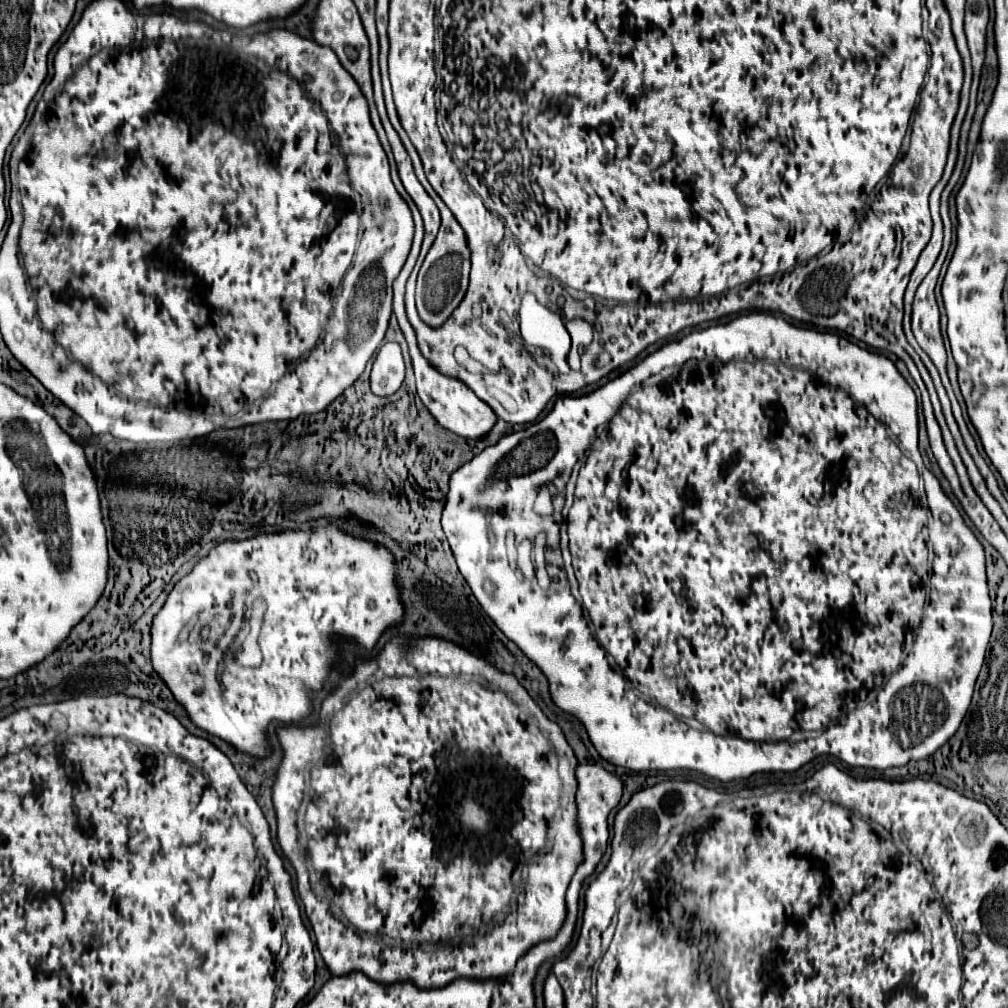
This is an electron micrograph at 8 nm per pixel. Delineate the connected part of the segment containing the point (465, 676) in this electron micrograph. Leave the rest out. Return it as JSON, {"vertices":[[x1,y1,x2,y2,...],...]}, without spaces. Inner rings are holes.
{"vertices":[[392,639,392,641,388,641,388,643,386,643,386,647,384,647,384,651,382,651,382,653,380,653,380,655,378,655,378,657,376,657,376,659,372,659,372,661,360,661,360,663,358,663,358,667,356,667,356,673,354,673,354,675,352,675,352,677,348,677,348,679,344,679,344,681,341,681,341,682,340,682,340,684,339,684,339,686,338,686,338,687,337,687,337,689,336,689,336,690,334,690,334,691,333,691,333,692,332,692,332,693,330,693,330,694,329,694,329,695,328,695,328,696,327,696,327,697,326,697,326,698,325,698,325,699,324,699,324,700,323,700,323,702,322,702,322,706,321,706,321,710,323,710,323,718,324,718,324,719,323,719,323,720,324,720,324,722,325,722,325,719,326,719,326,712,338,712,338,713,336,713,336,715,334,715,334,717,332,717,332,721,330,721,330,739,332,739,332,745,330,745,330,749,332,749,332,761,330,761,330,763,326,763,326,761,324,761,324,763,322,763,322,761,320,761,320,763,316,763,316,762,318,762,318,761,319,761,319,760,320,760,320,759,322,759,322,757,325,757,325,752,324,752,324,746,325,746,325,744,322,744,322,743,330,743,330,740,329,740,329,736,328,736,328,734,326,734,326,733,322,733,322,734,321,734,321,735,318,735,318,733,317,733,317,732,316,732,316,731,314,731,314,726,307,726,307,727,301,727,301,726,290,726,290,727,286,727,286,729,280,729,280,731,278,731,278,737,280,737,280,743,282,743,282,749,284,749,284,761,282,761,282,765,280,765,280,769,278,769,278,777,276,777,276,785,274,785,274,791,272,791,272,793,274,793,274,807,276,807,276,815,278,815,278,843,280,843,280,847,282,847,282,851,284,851,284,855,286,855,286,857,288,857,288,859,290,859,290,861,292,861,292,865,294,865,294,869,296,869,296,876,297,876,297,890,298,890,298,893,300,893,300,899,302,899,302,903,304,903,304,907,306,907,306,915,308,915,308,919,310,919,310,923,312,923,312,929,314,929,314,933,316,933,316,945,318,945,318,949,320,949,320,955,322,955,322,957,324,957,324,961,326,961,326,965,328,965,328,969,330,969,330,973,332,973,332,975,346,975,346,973,350,973,350,971,362,971,362,973,364,973,364,975,368,975,368,977,370,977,370,979,374,979,374,981,380,981,380,983,396,983,396,981,414,981,414,983,416,983,416,985,418,985,418,987,444,987,444,985,448,985,448,983,450,983,450,981,454,981,454,979,458,979,458,977,476,977,476,979,488,979,488,977,504,977,504,975,510,975,510,973,512,973,512,971,514,971,514,965,516,965,516,961,518,961,518,959,520,959,520,957,522,957,522,955,524,955,524,953,526,953,526,951,528,951,528,949,530,949,530,947,532,947,532,945,536,945,536,943,540,943,540,941,544,941,544,939,550,939,550,937,554,937,554,935,556,935,556,933,558,933,558,929,560,929,560,927,562,927,562,923,564,923,564,917,566,917,566,903,564,903,564,893,566,893,566,887,568,887,568,883,570,883,570,879,572,879,572,875,574,875,574,871,576,871,576,867,578,867,578,863,580,863,580,861,582,861,582,843,580,843,580,841,578,841,578,839,580,839,580,835,578,835,578,831,576,831,576,821,574,821,574,819,576,819,576,800,575,800,575,792,576,792,576,791,571,791,571,790,572,790,572,789,565,789,565,788,563,788,563,789,562,789,562,783,560,783,560,777,558,777,558,757,556,757,556,755,554,755,554,751,552,751,552,749,550,749,550,745,548,745,548,741,546,741,546,739,544,739,544,737,542,737,542,733,540,733,540,731,538,731,538,729,536,729,536,727,526,727,526,725,524,725,524,723,522,723,522,721,520,721,520,717,518,717,518,715,520,715,520,709,518,709,518,705,520,705,520,707,528,707,528,709,530,709,530,713,532,713,532,715,534,715,534,717,536,717,536,721,538,721,538,727,540,727,540,731,542,731,542,733,544,733,544,737,546,737,546,739,548,739,548,741,550,741,550,745,552,745,552,747,554,747,554,751,556,751,556,755,566,755,566,757,568,757,568,759,570,759,570,769,574,769,574,767,576,767,576,759,574,759,574,753,572,753,572,749,570,749,570,745,566,745,566,739,564,739,564,735,562,735,562,731,560,731,560,727,558,727,558,725,556,725,556,723,552,723,552,721,548,721,548,719,546,719,546,717,544,717,544,713,542,713,542,711,540,711,540,707,538,707,538,705,536,705,536,703,534,703,534,701,532,701,532,697,528,697,528,695,526,695,526,693,524,693,524,689,522,689,522,687,520,687,520,685,518,685,518,681,516,681,516,679,514,679,514,677,504,677,504,675,500,675,500,673,498,673,498,671,496,671,496,669,492,669,492,667,488,667,488,665,486,665,486,663,484,663,484,661,480,661,480,659,476,659,476,657,474,657,474,655,470,655,470,653,468,653,468,651,464,651,464,649,460,649,460,647,456,647,456,645,452,645,452,643,448,643,448,641,440,641,440,639,424,639,424,641,416,641,416,643,414,643,414,645,412,645,412,647,410,647,410,649,406,649,406,651,404,651,404,649,402,649,402,643,400,643,400,639],[425,673,434,673,434,675,437,675,437,674,447,674,447,676,448,676,448,677,434,677,434,675,424,675,424,677,393,677,393,676,403,676,403,675,408,675,408,676,414,676,414,675,416,675,416,676,421,676,421,675,423,675,423,674,425,674],[478,677,484,677,484,679,486,679,486,681,488,681,488,683,490,683,490,685,488,685,488,687,484,687,484,685,480,685,480,681,482,681,482,679,478,679],[314,763,316,763,316,765,314,765,314,769,312,769,312,775,310,775,310,779,312,779,312,783,310,783,310,785,312,785,312,787,310,787,310,788,309,788,309,781,308,781,308,778,307,778,307,776,306,776,306,774,305,774,305,773,306,773,306,767,308,767,308,765,312,765,312,764,314,764],[558,807,562,807,562,825,560,825,560,827,558,827,558,829,554,829,554,833,552,833,552,835,550,835,550,837,548,837,548,839,546,839,546,827,548,827,548,823,550,823,550,819,552,819,552,817,554,817,554,813,556,813,556,811,558,811],[305,814,306,814,306,817,304,817,304,825,306,825,306,833,308,833,308,855,310,855,310,859,312,859,312,863,314,863,314,867,316,867,316,871,320,871,320,873,322,873,322,875,324,875,324,877,328,877,328,881,330,881,330,885,332,885,332,887,334,887,334,889,336,889,336,895,338,895,338,901,340,901,340,909,342,909,342,915,344,915,344,919,346,919,346,921,338,921,338,919,336,919,336,917,334,917,334,915,332,915,332,913,330,913,330,909,326,909,326,899,318,899,318,897,316,897,316,895,314,895,314,889,312,889,312,885,310,885,310,881,308,881,308,867,306,867,306,855,304,855,304,853,300,853,300,829,298,829,298,823,296,823,296,821,300,821,300,817,302,817,302,816,305,816],[514,829,518,829,518,833,522,833,522,837,514,837],[524,859,530,859,530,863,528,863,528,875,526,875,526,891,525,891,525,892,524,892,524,893,523,893,523,898,522,898,522,899,520,899,520,891,518,891,518,889,516,889,516,899,512,899,512,897,514,897,514,885,516,885,516,883,518,883,518,873,522,873,522,865,520,865,520,861,524,861],[406,903,418,903,418,905,420,905,420,907,422,907,422,911,416,911,416,915,406,915],[390,939,402,939,402,945,394,945,394,941,390,941]]}

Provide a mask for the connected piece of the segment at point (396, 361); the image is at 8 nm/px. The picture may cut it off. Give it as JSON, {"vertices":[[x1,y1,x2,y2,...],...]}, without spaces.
{"vertices":[[386,343,380,347,370,373,372,393,378,397,392,395,400,389,404,381,404,359,400,345]]}

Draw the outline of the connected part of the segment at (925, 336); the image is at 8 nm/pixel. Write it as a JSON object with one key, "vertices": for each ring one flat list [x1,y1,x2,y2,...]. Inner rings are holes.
{"vertices":[[936,265,916,291,914,305,912,305,912,331,914,331,918,345,928,353,928,357,940,371,946,391,950,391,952,387,946,375,946,349,944,349,944,341,940,335,940,311,938,311,936,297,934,297,938,273,940,273,940,267]]}

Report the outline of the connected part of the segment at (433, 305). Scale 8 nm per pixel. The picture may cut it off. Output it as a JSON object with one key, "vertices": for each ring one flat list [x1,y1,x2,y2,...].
{"vertices":[[442,207,440,213,442,213,440,233,420,267,418,283,416,283,418,315,426,325,434,329,440,327,464,299,464,293,468,287,468,273,470,273,470,251,466,245,466,235,446,207]]}

